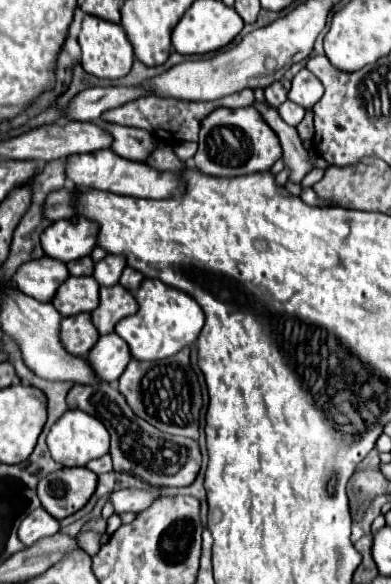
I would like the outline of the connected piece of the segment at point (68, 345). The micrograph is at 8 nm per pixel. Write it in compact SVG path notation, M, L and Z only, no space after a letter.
M77 314L61 320L61 344L73 356L87 356L87 352L99 340L97 328L91 324L89 314Z

